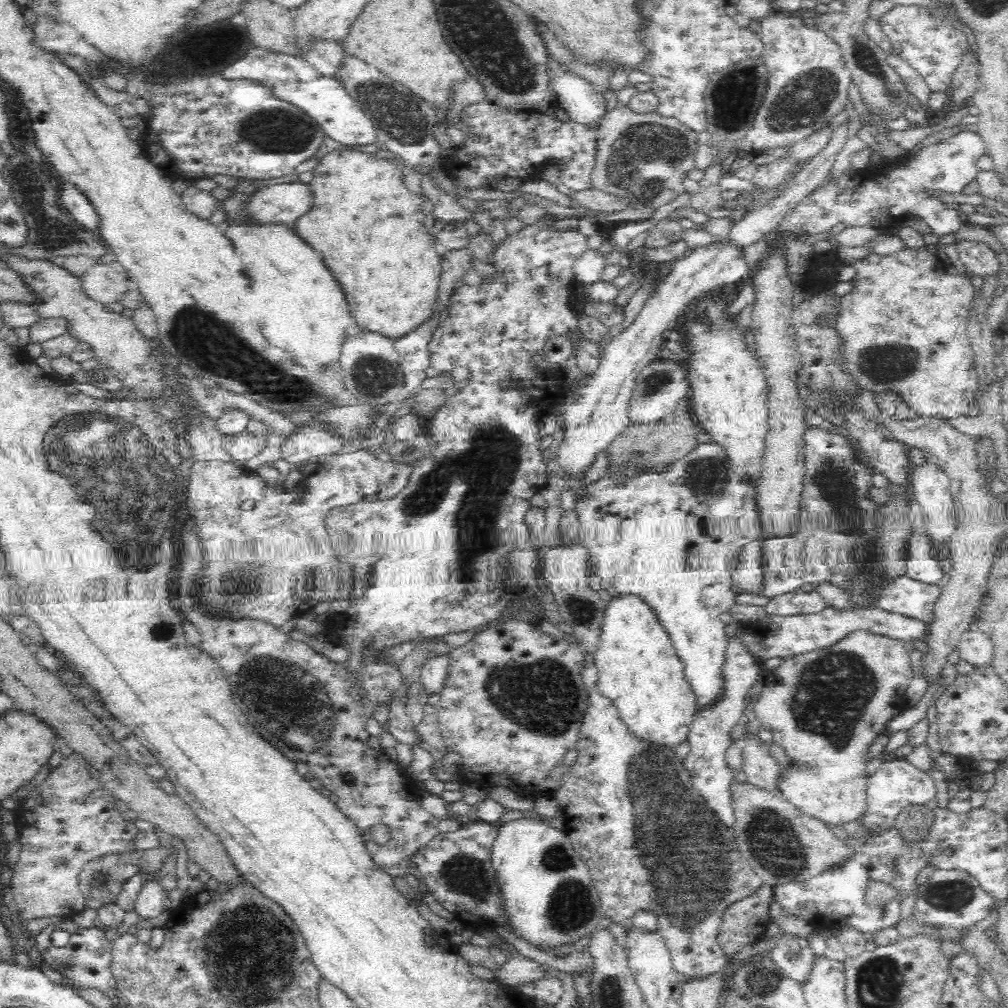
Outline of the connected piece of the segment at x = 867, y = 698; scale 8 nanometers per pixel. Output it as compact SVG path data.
M858 630L826 649L784 659L772 674L773 682L764 688L754 704L761 726L772 734L774 744L782 747L793 763L784 767L779 789L783 797L806 816L830 826L861 822L867 809L866 760L869 748L905 703L905 693L914 680L910 654L902 642Z

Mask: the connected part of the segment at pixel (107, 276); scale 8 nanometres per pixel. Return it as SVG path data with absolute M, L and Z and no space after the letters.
M96 263L79 280L86 296L103 305L119 301L130 288L130 281L108 263Z

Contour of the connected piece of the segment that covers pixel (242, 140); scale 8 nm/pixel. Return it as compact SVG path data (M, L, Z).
M208 76L206 78L192 78L188 82L180 82L180 84L170 84L170 86L161 86L152 92L152 110L146 113L146 131L143 134L146 138L143 148L143 156L153 165L158 168L158 171L168 178L172 183L176 181L191 182L196 179L209 179L210 176L218 174L230 176L234 179L248 179L255 181L257 179L267 180L275 179L289 175L303 162L317 155L317 151L321 148L324 141L325 133L321 130L319 124L308 116L303 110L294 106L291 102L286 102L285 99L278 98L273 94L269 86L260 84L254 80L230 80L221 76Z

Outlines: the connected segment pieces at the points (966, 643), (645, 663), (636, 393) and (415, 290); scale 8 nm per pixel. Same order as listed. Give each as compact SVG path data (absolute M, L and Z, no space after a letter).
M978 628L964 632L958 642L958 648L961 651L961 660L973 666L981 667L984 664L991 664L993 660L993 643Z
M630 595L612 598L606 602L606 614L600 634L600 646L594 653L594 663L598 669L596 689L604 698L610 699L616 709L626 732L630 736L675 750L687 740L696 713L694 692L685 680L684 665L673 648L669 635L665 632L656 614L642 599Z
M672 359L652 361L636 379L631 398L628 402L627 417L630 424L658 423L671 412L676 405L690 395L687 374L681 362Z
M328 152L314 168L314 178L308 183L313 206L294 222L292 230L324 258L328 272L342 289L350 314L361 330L395 340L408 331L412 332L432 316L437 306L437 290L443 269L441 250L424 225L425 200L410 192L402 181L401 166L393 163L390 159L374 158L368 152Z

